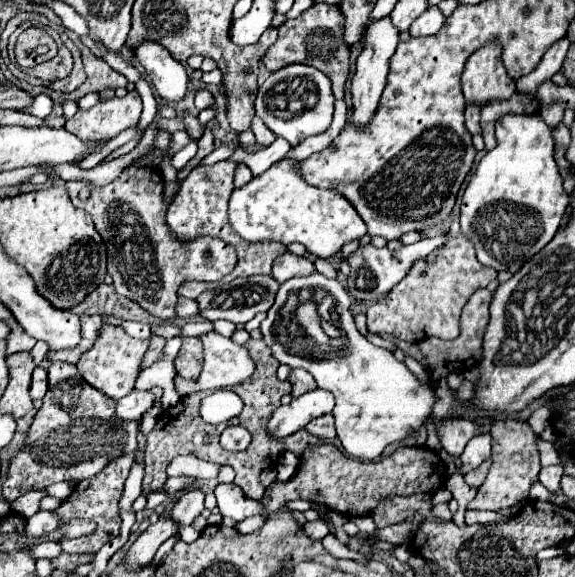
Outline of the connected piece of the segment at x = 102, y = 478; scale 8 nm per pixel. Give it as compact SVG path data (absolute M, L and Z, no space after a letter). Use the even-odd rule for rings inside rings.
M126 454L126 456L114 458L102 472L98 472L98 476L92 476L88 480L82 480L74 488L74 492L56 508L56 516L60 518L60 526L62 524L68 524L72 518L86 518L86 520L94 520L96 522L94 534L60 542L64 552L72 552L72 554L78 554L78 552L98 552L102 548L102 542L108 542L114 536L118 536L118 530L120 530L118 500L122 496L124 482L128 478L128 472L130 472L132 464L134 464L134 454Z

